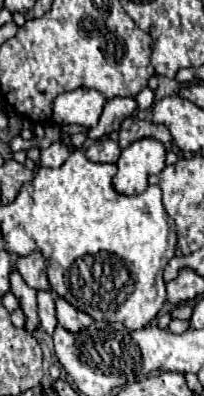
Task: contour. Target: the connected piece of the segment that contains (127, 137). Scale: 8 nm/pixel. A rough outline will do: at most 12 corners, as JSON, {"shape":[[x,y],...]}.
{"shape":[[127,118],[119,130],[119,146],[155,138],[167,150],[173,138],[165,126]]}

